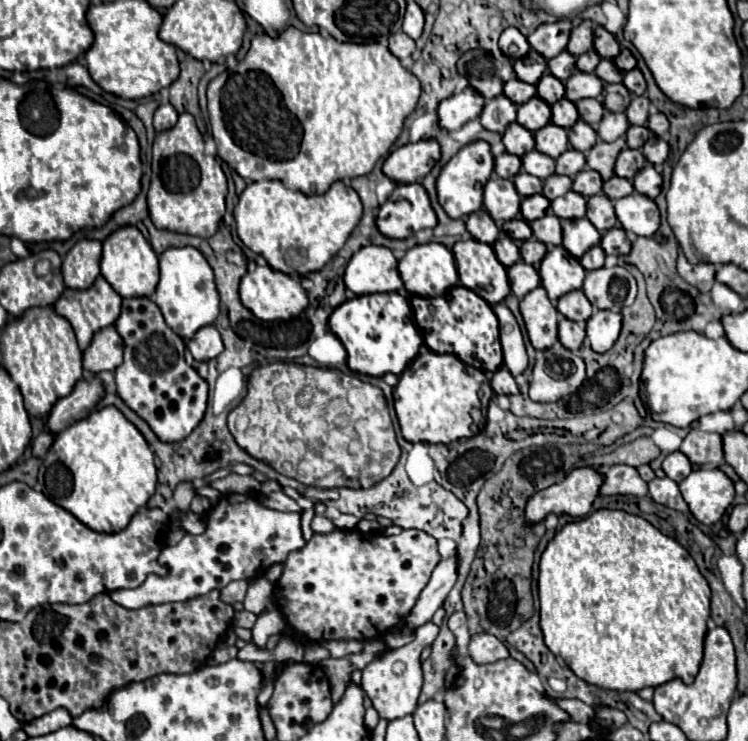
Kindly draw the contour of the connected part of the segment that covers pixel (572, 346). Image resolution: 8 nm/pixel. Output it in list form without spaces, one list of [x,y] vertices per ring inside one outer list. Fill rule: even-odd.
[[[564,316],[558,318],[558,340],[562,342],[564,348],[568,348],[570,352],[580,352],[584,336],[586,336],[586,332],[576,322],[572,322]]]

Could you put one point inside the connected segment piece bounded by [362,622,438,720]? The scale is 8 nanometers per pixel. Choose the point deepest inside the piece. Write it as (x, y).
(393, 682)

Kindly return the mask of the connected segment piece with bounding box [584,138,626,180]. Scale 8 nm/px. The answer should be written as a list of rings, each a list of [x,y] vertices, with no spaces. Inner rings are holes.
[[[618,138],[616,142],[602,142],[598,140],[588,152],[584,152],[586,156],[586,162],[592,170],[596,170],[602,180],[610,180],[614,176],[614,162],[616,162],[616,156],[620,154],[620,150],[626,148],[626,140],[624,138]]]

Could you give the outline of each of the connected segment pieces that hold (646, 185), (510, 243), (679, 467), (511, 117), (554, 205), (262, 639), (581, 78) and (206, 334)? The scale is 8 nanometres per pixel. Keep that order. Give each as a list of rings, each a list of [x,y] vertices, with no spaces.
[[[646,164],[642,168],[642,172],[638,172],[638,176],[634,176],[634,188],[636,192],[648,196],[648,198],[656,198],[660,194],[660,186],[662,186],[662,176],[656,172],[656,168],[652,164]]]
[[[502,232],[500,238],[494,242],[494,252],[496,252],[498,260],[500,260],[506,268],[520,260],[520,252],[518,252],[516,242],[514,242],[510,236],[506,236],[504,232]]]
[[[672,452],[664,458],[662,468],[668,478],[672,478],[674,482],[682,482],[692,472],[692,462],[682,452]]]
[[[504,94],[496,96],[494,100],[488,100],[484,104],[484,110],[480,114],[480,124],[486,130],[502,134],[508,124],[516,120],[516,104],[510,102]]]
[[[570,190],[564,196],[552,200],[550,208],[558,218],[582,218],[586,214],[586,198]]]
[[[272,610],[272,612],[262,612],[258,616],[258,622],[256,626],[252,628],[252,642],[264,650],[266,648],[266,642],[272,634],[280,634],[282,628],[284,628],[284,616],[280,610]]]
[[[574,72],[564,86],[566,86],[566,98],[570,102],[578,102],[582,98],[598,98],[604,90],[602,80],[598,80],[596,74],[586,72]]]
[[[204,326],[200,328],[190,340],[188,340],[188,350],[192,352],[194,360],[210,360],[216,358],[224,346],[222,346],[222,338],[220,332],[214,326]]]

